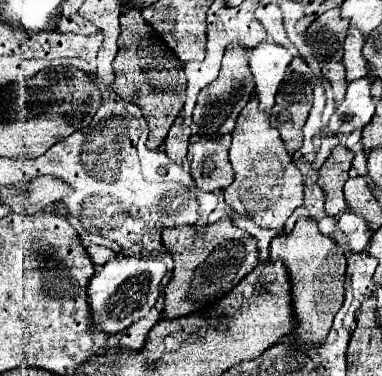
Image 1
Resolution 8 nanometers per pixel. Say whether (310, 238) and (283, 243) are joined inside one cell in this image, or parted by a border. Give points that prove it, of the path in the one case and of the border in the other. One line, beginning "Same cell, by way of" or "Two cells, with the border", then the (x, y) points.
Same cell, by way of (296, 251)

